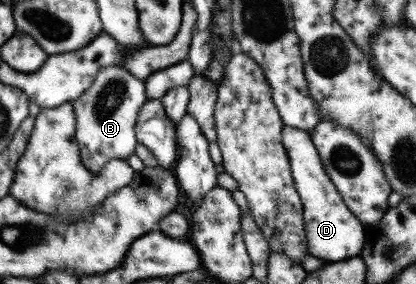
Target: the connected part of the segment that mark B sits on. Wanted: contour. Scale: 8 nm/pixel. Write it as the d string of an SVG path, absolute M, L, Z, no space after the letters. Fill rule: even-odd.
M119 66L103 67L96 73L91 85L72 103L74 111L74 138L80 153L80 162L96 174L110 159L125 160L137 145L134 134L139 109L146 101L144 80L133 77Z

